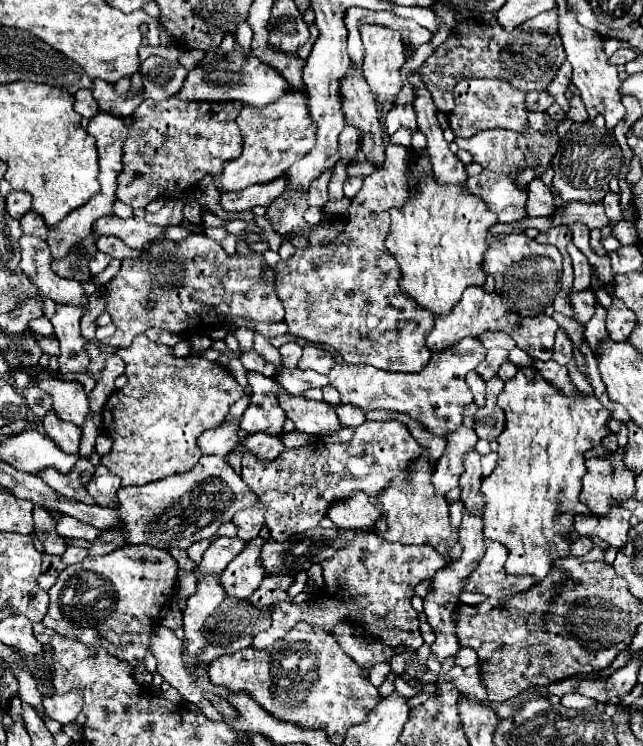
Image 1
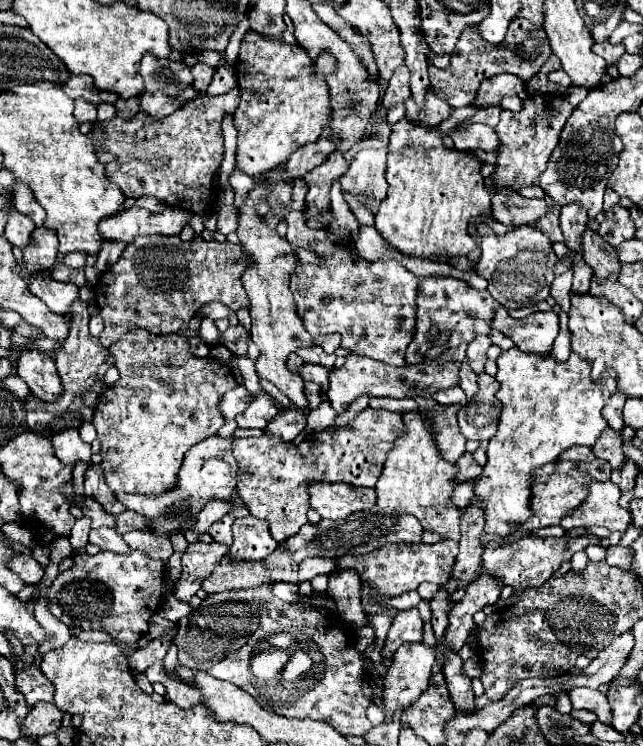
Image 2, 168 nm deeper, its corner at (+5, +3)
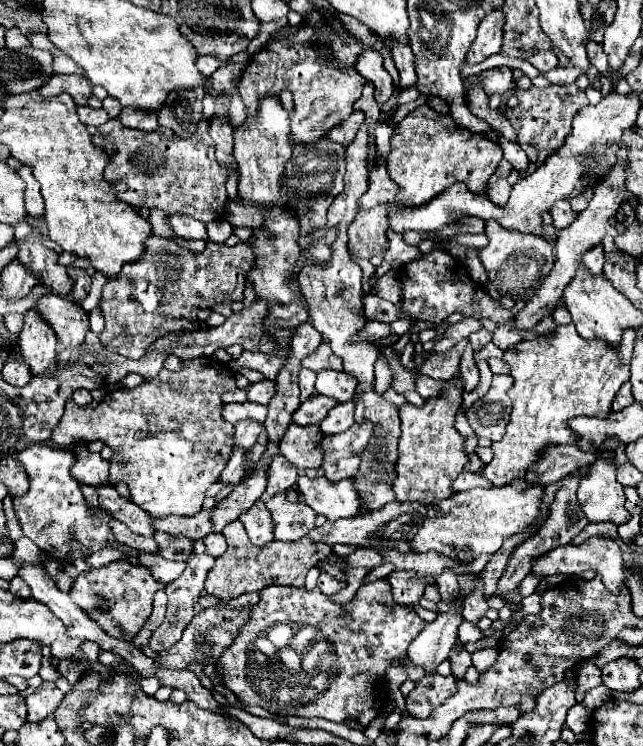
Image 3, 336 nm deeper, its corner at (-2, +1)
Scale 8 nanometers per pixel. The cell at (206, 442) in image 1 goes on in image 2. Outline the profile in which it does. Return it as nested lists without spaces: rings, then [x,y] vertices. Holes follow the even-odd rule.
[[[236,385],[232,391],[228,391],[222,397],[220,409],[222,409],[224,419],[234,419],[238,413],[242,413],[248,407],[250,401],[252,401],[252,395],[246,391],[246,387],[244,385]]]

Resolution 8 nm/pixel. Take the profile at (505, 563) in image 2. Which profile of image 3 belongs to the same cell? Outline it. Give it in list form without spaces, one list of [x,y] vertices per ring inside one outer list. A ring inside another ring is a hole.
[[[589,537],[585,539],[581,545],[559,545],[547,553],[543,553],[541,557],[535,557],[531,561],[531,573],[537,577],[549,577],[549,575],[557,575],[557,573],[565,573],[565,575],[579,575],[587,569],[595,569],[597,575],[601,575],[605,587],[609,591],[619,591],[621,585],[625,585],[625,577],[623,577],[623,553],[621,547],[617,545],[617,541],[607,539],[607,537]]]

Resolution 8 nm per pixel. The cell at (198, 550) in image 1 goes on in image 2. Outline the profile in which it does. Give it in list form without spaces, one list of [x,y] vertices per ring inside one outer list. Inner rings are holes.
[[[209,501],[198,514],[196,525],[194,525],[190,531],[186,531],[188,543],[196,543],[196,541],[198,541],[198,535],[200,535],[200,533],[206,533],[206,529],[212,527],[216,521],[228,514],[230,508],[230,505],[225,501]]]

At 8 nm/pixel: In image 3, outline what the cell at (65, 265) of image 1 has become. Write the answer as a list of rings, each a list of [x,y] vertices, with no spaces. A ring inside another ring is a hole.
[[[67,267],[67,275],[75,283],[73,299],[85,299],[89,293],[89,287],[91,287],[91,275],[85,269],[75,269],[75,267]]]

